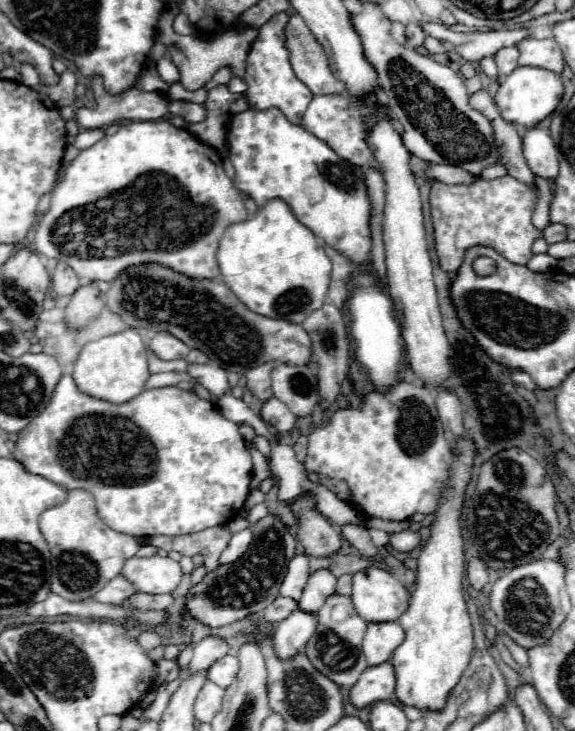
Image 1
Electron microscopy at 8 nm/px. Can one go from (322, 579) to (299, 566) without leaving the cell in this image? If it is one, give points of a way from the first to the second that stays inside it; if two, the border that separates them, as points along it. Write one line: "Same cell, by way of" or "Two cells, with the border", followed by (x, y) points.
Two cells, with the border (298, 603), (301, 599), (303, 590), (307, 585), (307, 580), (309, 579), (310, 571), (312, 569)

